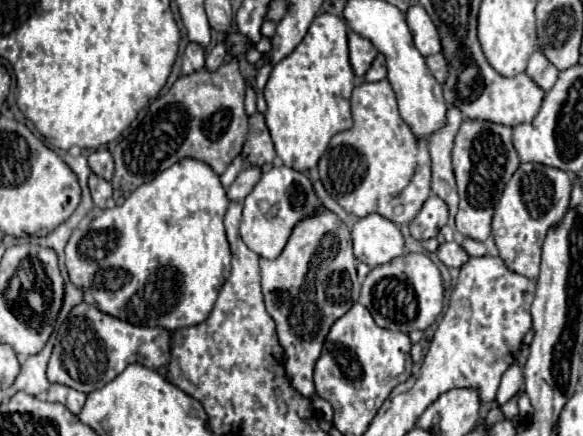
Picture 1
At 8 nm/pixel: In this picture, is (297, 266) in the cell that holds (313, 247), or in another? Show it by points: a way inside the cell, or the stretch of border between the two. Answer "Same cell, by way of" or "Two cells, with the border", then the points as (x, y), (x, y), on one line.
Same cell, by way of (303, 259)

